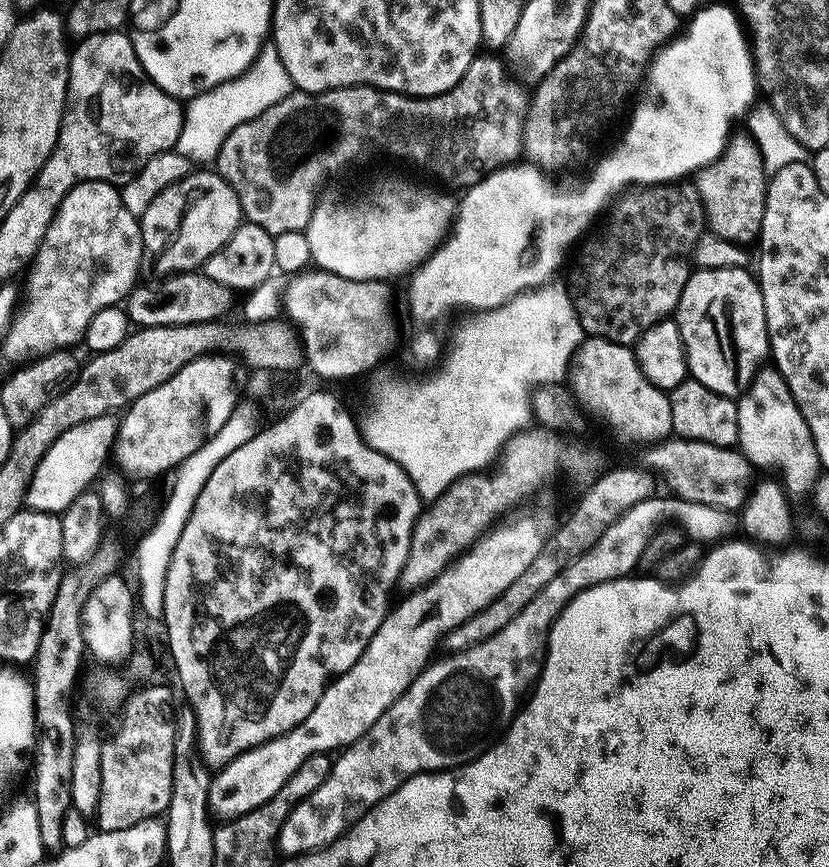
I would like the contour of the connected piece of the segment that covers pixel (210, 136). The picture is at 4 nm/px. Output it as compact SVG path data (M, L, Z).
M265 43L257 54L256 61L243 74L214 86L208 92L199 92L187 101L175 152L182 154L196 166L207 165L204 164L207 160L208 163L215 161L222 142L226 142L226 138L230 138L230 134L238 130L242 122L258 118L258 114L285 100L292 91L294 91L292 79L290 74L286 74L286 66L282 66L282 58L278 58L275 44Z

